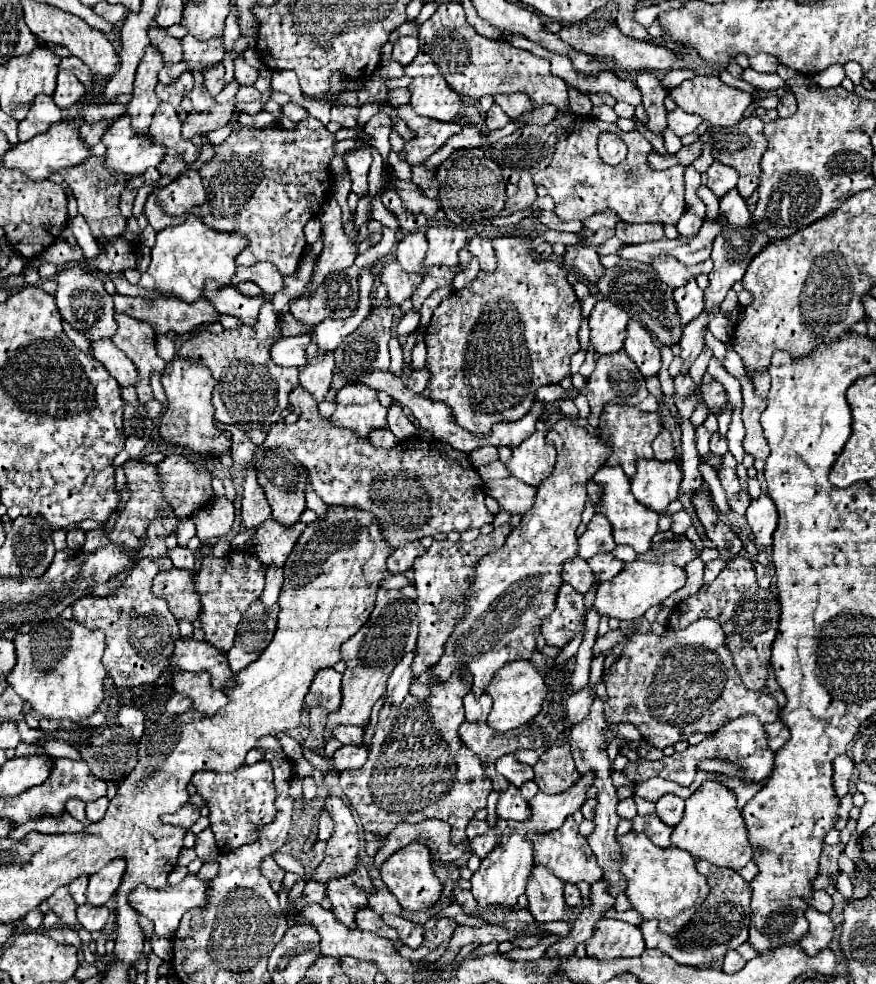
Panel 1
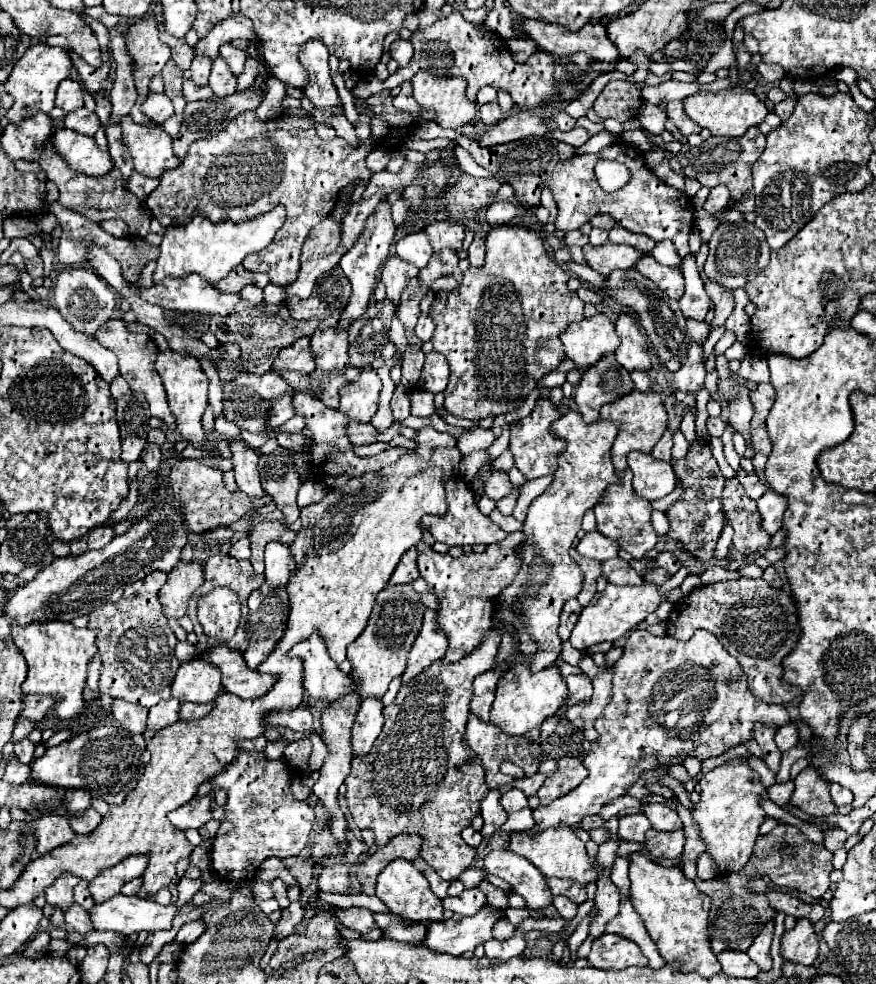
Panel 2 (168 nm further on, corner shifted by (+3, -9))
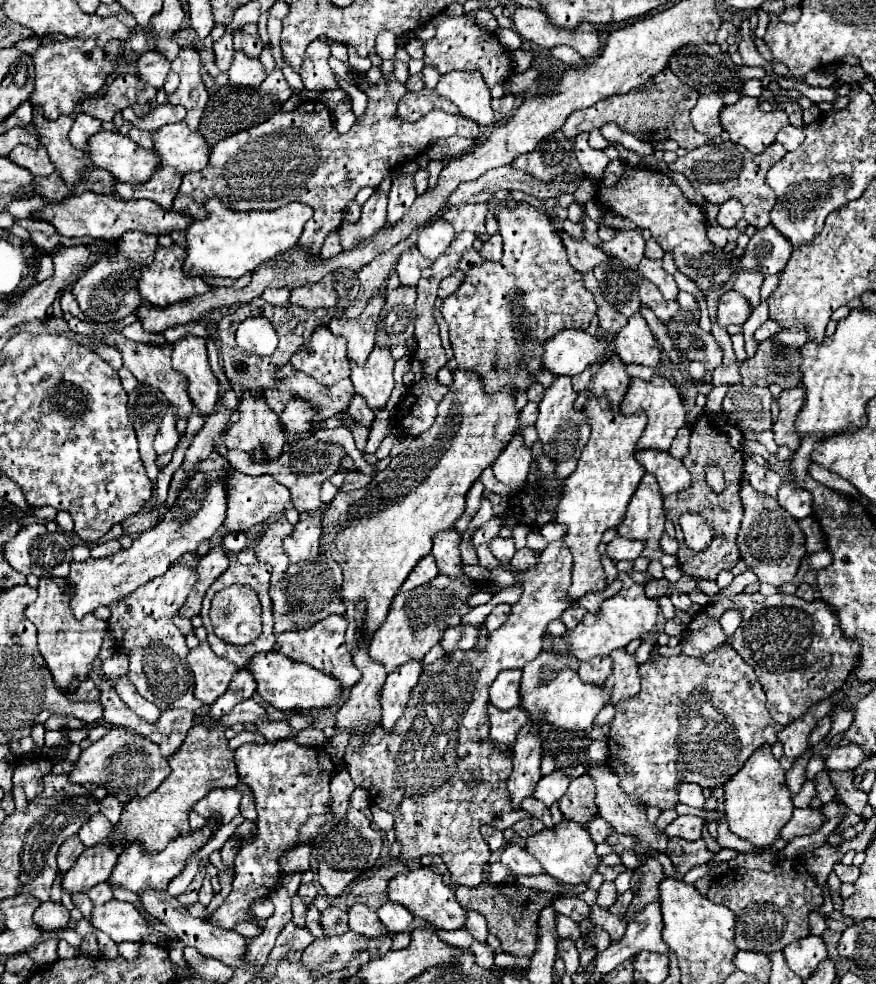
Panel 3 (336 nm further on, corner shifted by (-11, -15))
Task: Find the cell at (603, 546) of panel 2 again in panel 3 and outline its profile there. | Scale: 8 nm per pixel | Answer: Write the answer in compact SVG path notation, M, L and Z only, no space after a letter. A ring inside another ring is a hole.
M616 536L610 544L606 544L606 556L620 562L620 560L636 560L642 552L644 544L640 540L628 540L622 536Z

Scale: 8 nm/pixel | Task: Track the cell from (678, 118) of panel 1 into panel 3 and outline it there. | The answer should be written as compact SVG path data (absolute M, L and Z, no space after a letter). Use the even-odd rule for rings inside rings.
M702 94L698 98L698 104L690 112L690 120L694 124L694 130L708 136L708 138L720 136L722 128L718 122L718 114L720 114L722 106L724 106L724 102L718 94Z

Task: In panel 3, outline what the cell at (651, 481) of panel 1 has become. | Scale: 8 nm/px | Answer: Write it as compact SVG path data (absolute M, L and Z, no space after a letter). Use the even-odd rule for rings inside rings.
M644 450L636 452L636 460L644 466L646 472L656 476L662 496L672 496L690 488L690 472L684 468L682 460L672 458L668 452Z

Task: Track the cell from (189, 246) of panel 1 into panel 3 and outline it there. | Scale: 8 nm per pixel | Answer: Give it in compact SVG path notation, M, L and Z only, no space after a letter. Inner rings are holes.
M212 198L204 208L208 216L186 230L186 260L182 268L188 278L222 276L236 280L272 260L276 254L292 248L300 238L304 224L312 218L312 208L298 202L272 212L232 212L220 200Z

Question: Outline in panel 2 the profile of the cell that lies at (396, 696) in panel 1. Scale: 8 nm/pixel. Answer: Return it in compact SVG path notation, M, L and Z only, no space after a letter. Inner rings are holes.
M426 610L424 614L424 624L414 640L414 646L408 654L408 666L402 676L402 684L408 684L414 680L424 668L428 668L432 662L440 660L448 650L448 638L442 634L438 626L438 616L434 610Z

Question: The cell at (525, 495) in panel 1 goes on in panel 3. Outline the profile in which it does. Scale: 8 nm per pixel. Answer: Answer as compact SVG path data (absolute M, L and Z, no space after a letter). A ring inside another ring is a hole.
M516 436L494 462L494 466L492 466L494 476L498 478L498 482L502 482L510 488L512 496L516 496L516 492L522 492L522 488L526 484L530 460L532 460L530 448L526 448L522 444L522 436Z

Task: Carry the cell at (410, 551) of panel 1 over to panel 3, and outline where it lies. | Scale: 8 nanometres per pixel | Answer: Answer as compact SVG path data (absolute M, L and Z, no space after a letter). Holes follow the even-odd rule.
M428 554L428 556L424 556L424 560L420 560L420 564L416 564L416 568L410 572L408 580L402 584L400 590L408 592L408 590L412 590L412 588L416 588L420 584L428 584L430 580L436 578L436 574L438 574L438 568L436 568L434 556Z

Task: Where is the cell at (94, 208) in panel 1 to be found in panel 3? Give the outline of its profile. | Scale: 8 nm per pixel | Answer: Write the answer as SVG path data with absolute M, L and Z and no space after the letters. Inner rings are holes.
M34 112L34 124L36 124L36 128L38 128L38 138L40 138L40 142L46 146L46 150L48 150L48 154L50 154L54 166L56 166L56 172L62 176L64 184L72 186L72 194L80 196L82 192L88 192L88 190L90 190L90 192L98 192L98 194L106 194L106 196L112 196L112 198L116 198L116 200L122 200L122 198L118 196L118 192L114 190L114 184L116 184L116 182L112 180L112 176L108 176L108 172L106 172L106 174L100 172L96 166L92 166L92 162L88 160L86 152L84 152L84 150L76 150L76 148L70 144L68 132L70 132L70 128L72 128L72 124L74 124L74 118L70 118L70 116L60 116L58 120L48 120L48 118L42 116L42 112Z

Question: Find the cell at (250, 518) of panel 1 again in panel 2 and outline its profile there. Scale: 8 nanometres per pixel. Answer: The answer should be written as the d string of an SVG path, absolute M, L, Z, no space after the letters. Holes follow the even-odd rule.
M234 440L230 444L230 450L232 450L232 464L238 488L252 498L262 496L262 486L258 476L258 452L240 440Z

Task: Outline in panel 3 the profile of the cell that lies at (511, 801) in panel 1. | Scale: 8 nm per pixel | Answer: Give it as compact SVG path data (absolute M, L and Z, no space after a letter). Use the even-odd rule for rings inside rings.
M530 796L530 798L524 800L524 804L520 804L520 806L522 806L522 810L526 810L530 816L542 820L546 828L554 828L554 822L552 822L552 818L550 818L550 810L548 810L540 800L536 800L536 798Z

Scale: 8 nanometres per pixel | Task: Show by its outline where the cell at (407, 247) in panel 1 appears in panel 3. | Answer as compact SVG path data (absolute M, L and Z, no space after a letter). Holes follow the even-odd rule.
M438 218L418 236L418 250L428 260L436 260L450 246L452 240L454 240L452 226Z

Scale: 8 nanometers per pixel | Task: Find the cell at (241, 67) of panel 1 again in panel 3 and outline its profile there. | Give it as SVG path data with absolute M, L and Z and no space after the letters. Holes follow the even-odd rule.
M236 32L234 34L234 50L244 52L248 58L260 58L262 52L262 42L248 36L246 32Z

